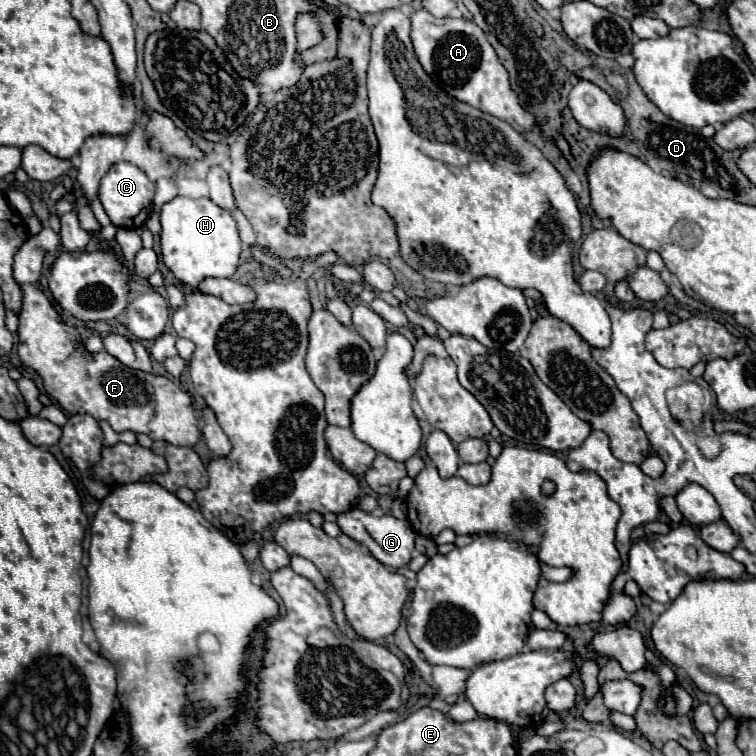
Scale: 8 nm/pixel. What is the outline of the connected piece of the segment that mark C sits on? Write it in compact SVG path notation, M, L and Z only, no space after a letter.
M123 161L123 163L113 165L111 171L101 179L99 201L115 227L133 229L133 227L141 227L145 223L145 219L149 215L147 211L153 203L153 193L155 193L155 185L147 179L147 175L139 167Z

